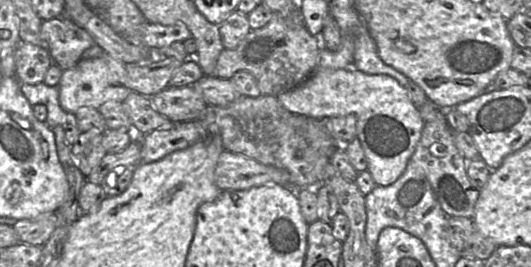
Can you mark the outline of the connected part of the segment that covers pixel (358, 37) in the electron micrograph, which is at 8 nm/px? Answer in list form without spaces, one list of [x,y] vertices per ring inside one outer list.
[[[362,19],[360,26],[347,26],[346,29],[340,27],[340,31],[341,36],[350,35],[354,38],[353,69],[370,75],[388,75],[404,87],[409,84],[410,80],[406,76],[381,60],[375,41]]]

